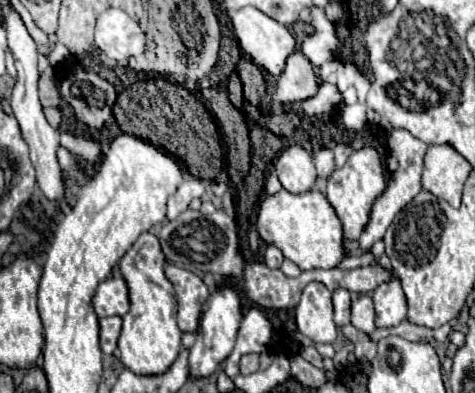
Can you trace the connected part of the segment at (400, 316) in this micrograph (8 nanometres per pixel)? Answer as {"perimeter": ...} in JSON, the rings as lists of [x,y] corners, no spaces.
{"perimeter":[[[385,254],[381,256],[381,266],[391,272],[391,278],[389,278],[389,282],[383,282],[381,286],[377,286],[377,290],[373,290],[373,304],[375,304],[375,312],[377,312],[375,324],[377,324],[377,328],[391,328],[391,326],[397,326],[401,320],[405,320],[407,300],[405,300],[401,282],[393,274],[391,262]]]}

